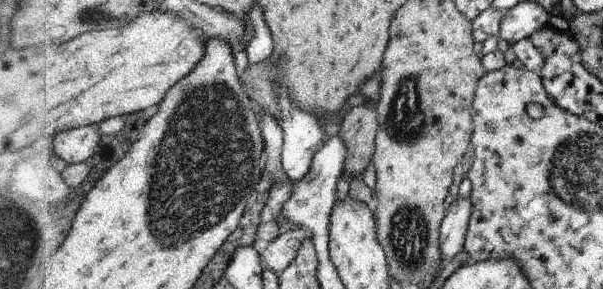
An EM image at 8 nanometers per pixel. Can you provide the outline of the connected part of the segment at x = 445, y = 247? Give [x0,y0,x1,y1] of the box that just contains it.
[441,198,472,263]

